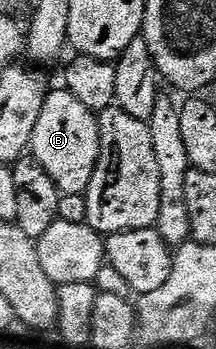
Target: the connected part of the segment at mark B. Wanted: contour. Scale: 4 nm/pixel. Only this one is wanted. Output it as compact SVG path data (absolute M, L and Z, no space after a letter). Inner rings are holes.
M54 88L47 94L37 125L30 134L31 156L48 173L61 194L80 193L98 173L100 164L100 123L67 88Z

